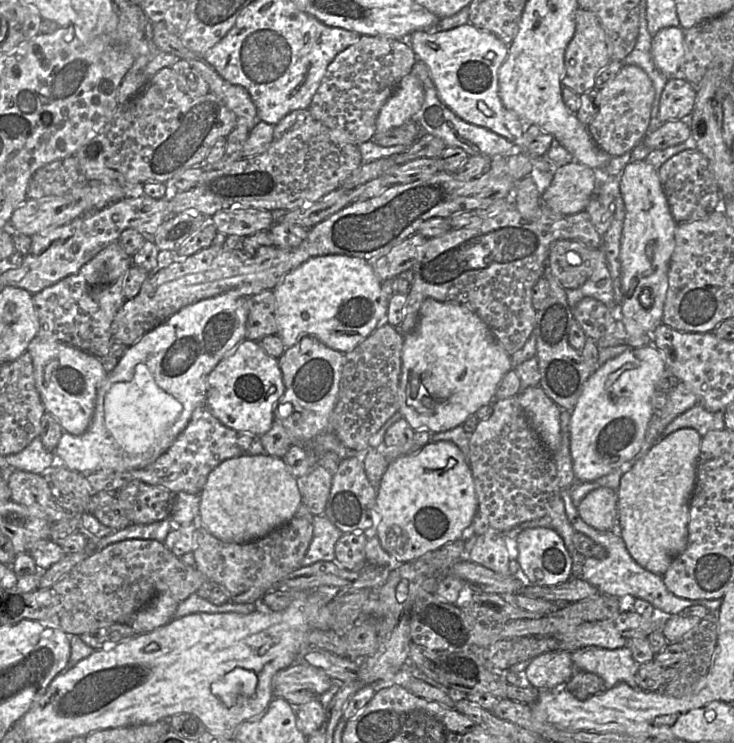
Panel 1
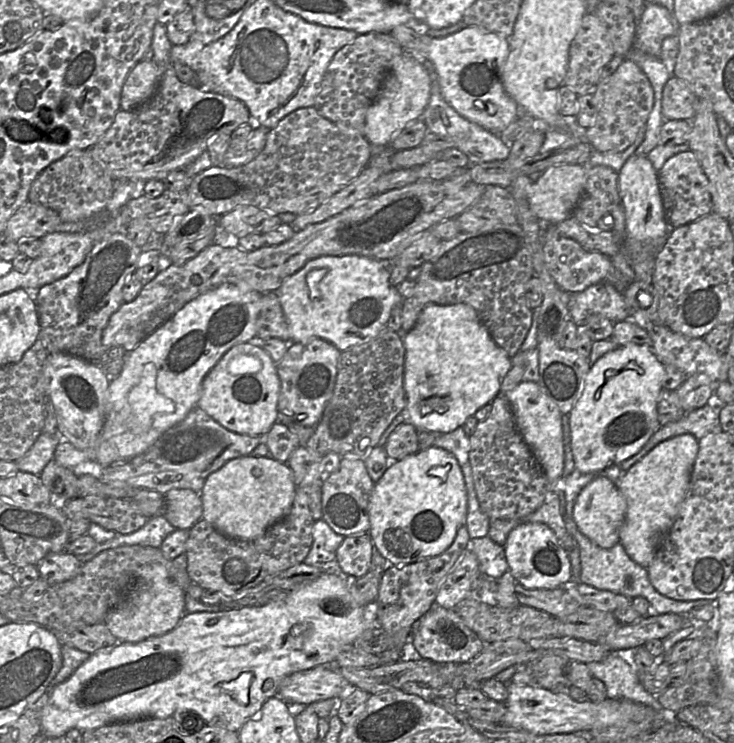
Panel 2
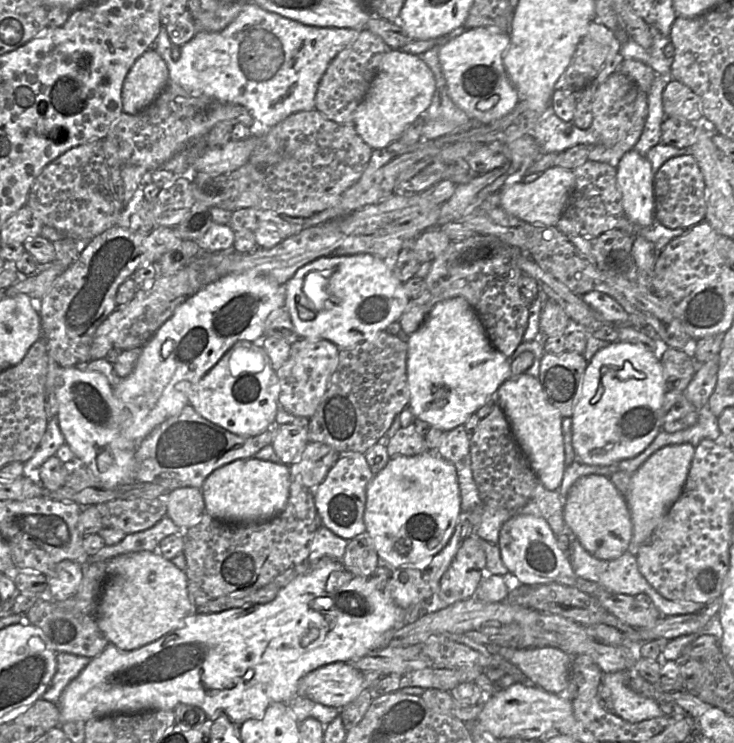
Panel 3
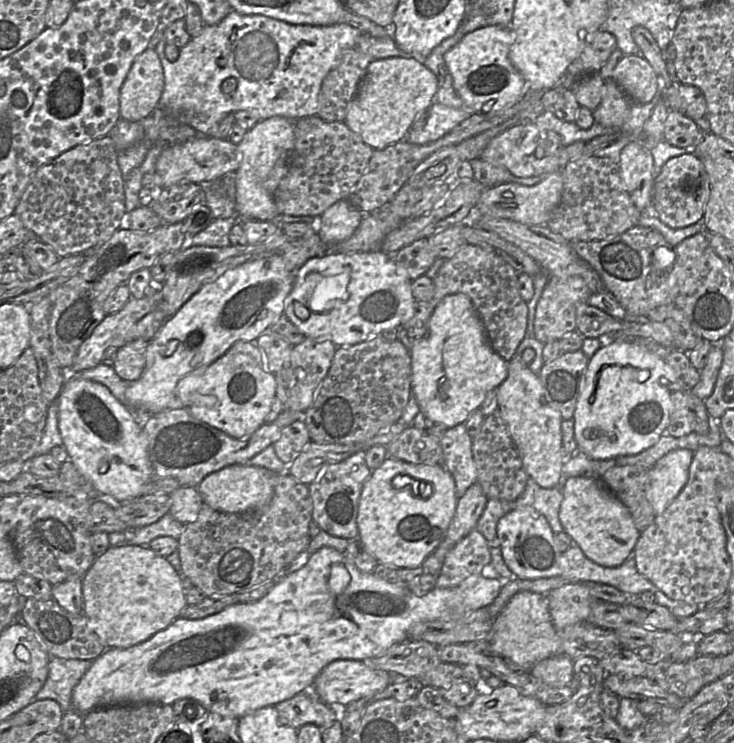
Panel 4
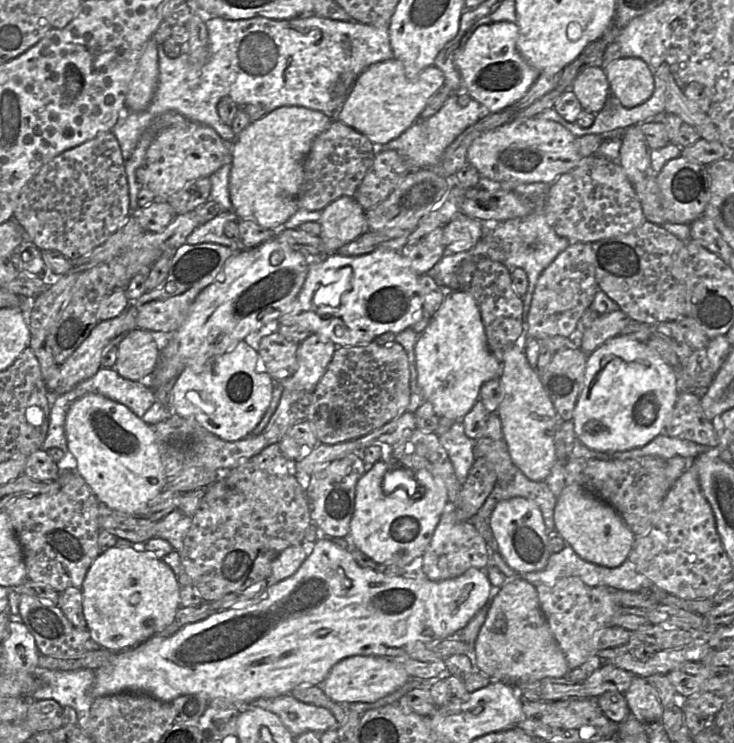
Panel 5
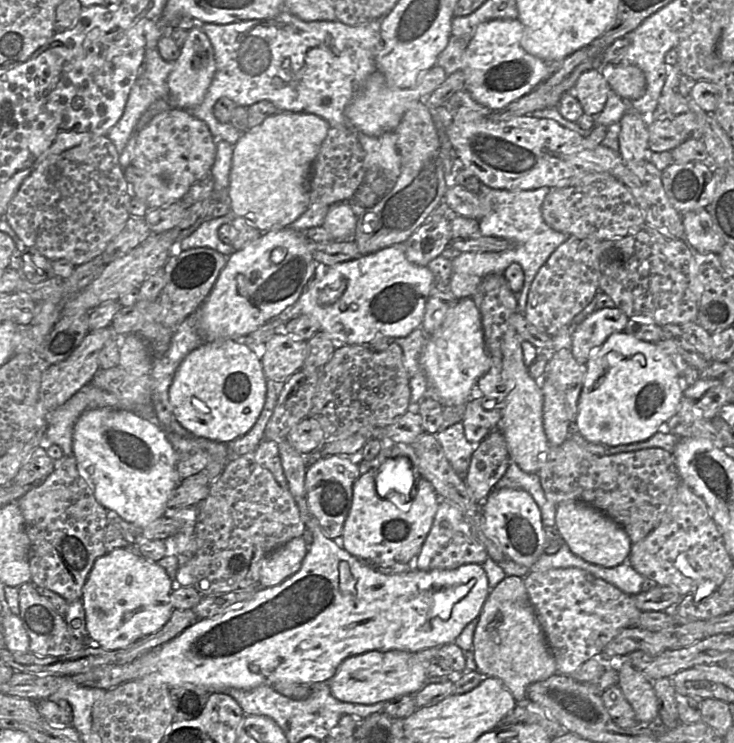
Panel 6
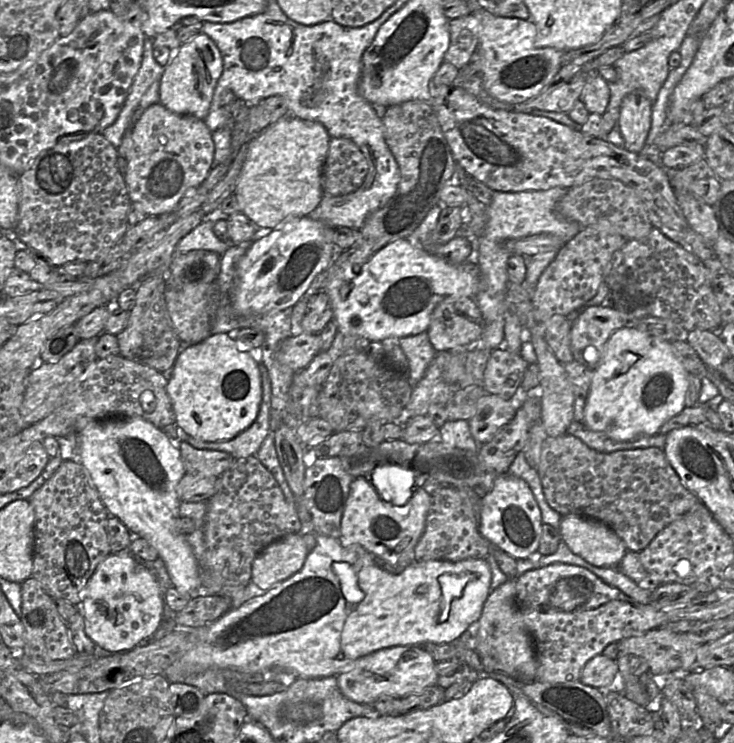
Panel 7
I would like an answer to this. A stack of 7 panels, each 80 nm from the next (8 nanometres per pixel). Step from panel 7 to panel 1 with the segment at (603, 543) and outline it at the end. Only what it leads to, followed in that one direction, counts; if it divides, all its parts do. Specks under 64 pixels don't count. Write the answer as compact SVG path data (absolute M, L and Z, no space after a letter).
M609 487L591 490L577 506L584 522L601 531L612 530L620 535L617 491Z

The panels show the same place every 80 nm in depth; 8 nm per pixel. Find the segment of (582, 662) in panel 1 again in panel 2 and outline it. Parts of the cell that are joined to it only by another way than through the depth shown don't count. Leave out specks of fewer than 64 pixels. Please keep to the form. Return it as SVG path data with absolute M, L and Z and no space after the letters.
M633 650L610 651L602 660L585 664L593 677L604 682L608 698L629 699L660 711L663 707L657 697L650 694L639 680L633 662Z

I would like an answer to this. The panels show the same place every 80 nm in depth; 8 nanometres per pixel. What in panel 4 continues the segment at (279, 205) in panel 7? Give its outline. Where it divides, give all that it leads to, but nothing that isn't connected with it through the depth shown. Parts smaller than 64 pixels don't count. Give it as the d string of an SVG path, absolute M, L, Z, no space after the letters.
M281 116L260 120L247 131L237 144L240 165L234 172L236 216L259 221L278 219L280 212L273 195L287 173L294 142L294 120Z

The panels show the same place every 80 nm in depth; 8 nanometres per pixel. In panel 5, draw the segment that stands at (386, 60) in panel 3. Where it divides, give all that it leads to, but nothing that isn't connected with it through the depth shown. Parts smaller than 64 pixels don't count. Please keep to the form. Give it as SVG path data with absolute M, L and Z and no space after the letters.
M389 59L372 64L356 79L344 106L337 119L345 125L364 135L375 146L384 145L399 137L420 117L430 98L444 85L444 75L436 66L432 65L414 79L408 79L401 61Z

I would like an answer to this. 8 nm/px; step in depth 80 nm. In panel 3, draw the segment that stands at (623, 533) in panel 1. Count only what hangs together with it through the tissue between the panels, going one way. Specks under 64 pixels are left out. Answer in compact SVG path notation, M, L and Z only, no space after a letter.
M689 443L667 445L653 453L631 476L626 502L631 514L633 533L628 550L636 555L638 549L652 535L672 504L679 498L686 483L695 447Z

